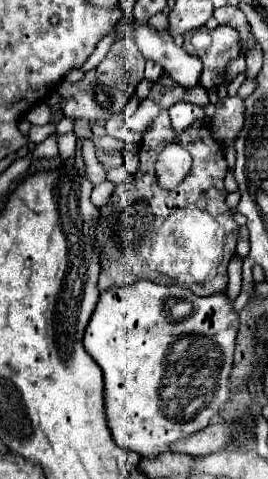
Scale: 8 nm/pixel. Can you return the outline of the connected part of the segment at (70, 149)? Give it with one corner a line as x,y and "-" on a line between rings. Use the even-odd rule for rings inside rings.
73,131
58,137
59,155
64,160
69,160
75,153
77,138

